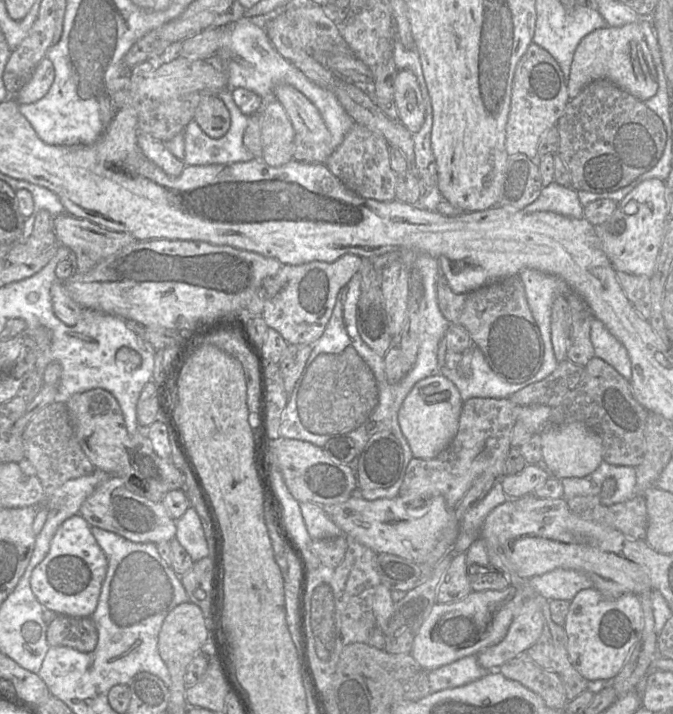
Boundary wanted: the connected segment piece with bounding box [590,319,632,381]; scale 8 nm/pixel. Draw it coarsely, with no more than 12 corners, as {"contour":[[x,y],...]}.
{"contour":[[593,320],[594,357],[629,381],[628,352],[601,321]]}

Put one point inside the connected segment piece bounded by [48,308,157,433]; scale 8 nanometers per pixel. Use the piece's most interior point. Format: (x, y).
(101, 350)

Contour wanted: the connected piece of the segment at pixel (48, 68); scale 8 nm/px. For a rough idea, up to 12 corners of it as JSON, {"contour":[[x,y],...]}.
{"contour":[[44,58],[29,81],[12,97],[19,104],[47,94],[54,78],[53,64]]}

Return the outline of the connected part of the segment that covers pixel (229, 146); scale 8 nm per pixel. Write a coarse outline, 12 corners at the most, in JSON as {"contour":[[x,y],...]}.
{"contour":[[230,88],[218,94],[230,128],[213,139],[195,121],[183,130],[186,166],[247,162],[243,144],[248,116]]}

